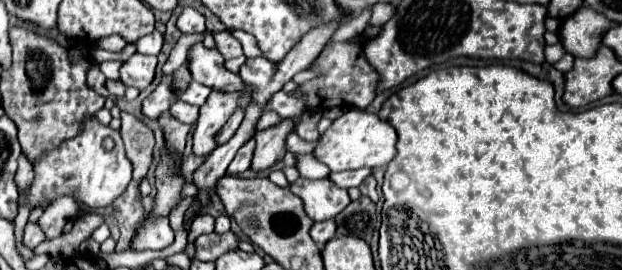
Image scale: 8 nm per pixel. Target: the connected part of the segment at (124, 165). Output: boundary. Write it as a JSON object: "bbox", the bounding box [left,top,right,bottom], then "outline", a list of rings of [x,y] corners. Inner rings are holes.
{"bbox":[18,115,132,209],"outline":[[[96,115],[86,117],[80,123],[78,137],[72,137],[72,139],[64,141],[62,145],[42,153],[42,157],[36,159],[32,169],[34,169],[34,181],[32,181],[28,193],[20,193],[20,197],[18,197],[18,205],[26,205],[30,209],[36,209],[36,207],[46,209],[54,199],[58,199],[62,195],[70,195],[78,203],[88,205],[92,209],[106,207],[126,191],[126,187],[132,179],[132,163],[126,157],[120,133],[114,131],[110,125],[102,125],[96,119]],[[104,137],[114,139],[112,151],[104,151],[104,147],[102,147]]]}

